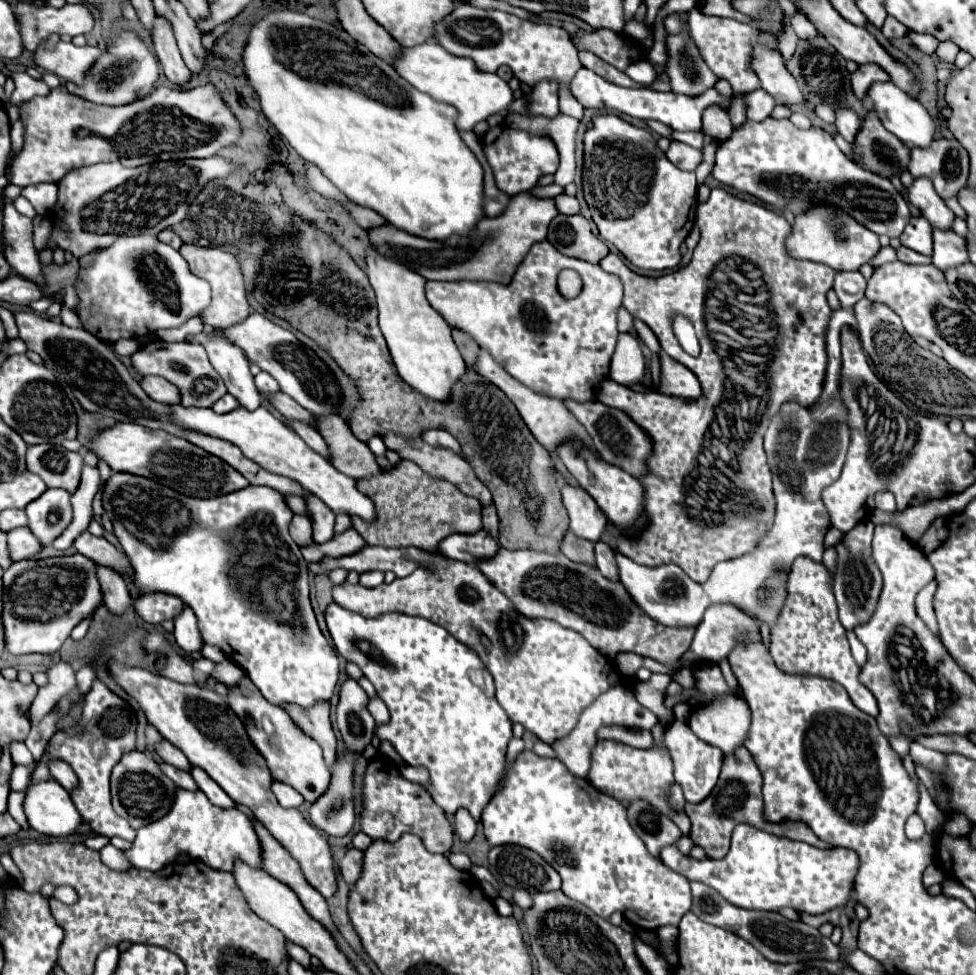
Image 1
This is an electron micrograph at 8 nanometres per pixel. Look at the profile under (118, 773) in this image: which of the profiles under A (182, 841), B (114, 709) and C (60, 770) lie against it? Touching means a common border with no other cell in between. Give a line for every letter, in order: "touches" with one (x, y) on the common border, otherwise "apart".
A: touches (161, 816)
B: touches (111, 796)
C: apart

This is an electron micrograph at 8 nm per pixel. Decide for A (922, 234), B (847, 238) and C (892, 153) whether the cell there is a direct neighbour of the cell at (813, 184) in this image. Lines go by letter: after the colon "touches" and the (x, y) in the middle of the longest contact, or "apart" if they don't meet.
A: touches (905, 226)
B: touches (841, 211)
C: touches (871, 170)

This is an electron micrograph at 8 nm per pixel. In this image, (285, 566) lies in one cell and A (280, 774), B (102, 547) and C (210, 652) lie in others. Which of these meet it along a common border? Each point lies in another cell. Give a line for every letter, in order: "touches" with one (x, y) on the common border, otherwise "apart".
A: touches (262, 694)
B: touches (128, 562)
C: touches (218, 648)

